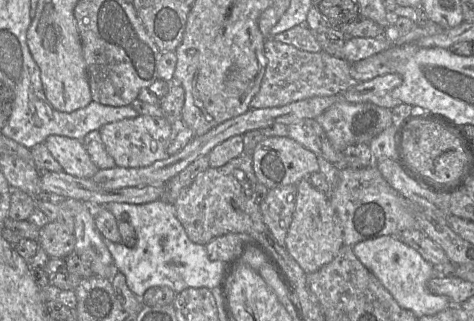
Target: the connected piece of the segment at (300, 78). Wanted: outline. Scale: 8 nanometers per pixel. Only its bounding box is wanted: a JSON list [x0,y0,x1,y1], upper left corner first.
[250,37,359,109]

